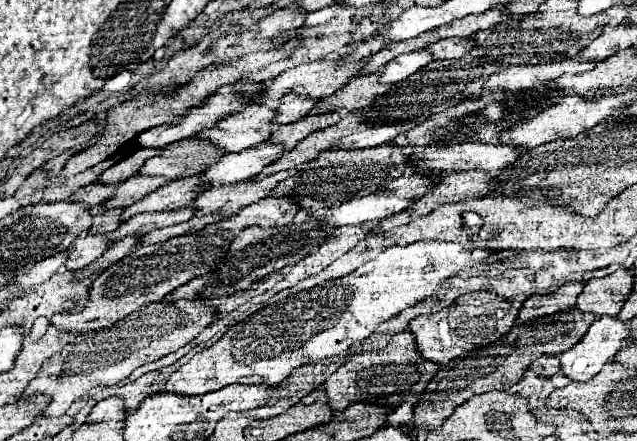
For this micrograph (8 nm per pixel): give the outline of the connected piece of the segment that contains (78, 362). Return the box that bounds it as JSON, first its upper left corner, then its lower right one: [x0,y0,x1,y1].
[23,299,215,417]

